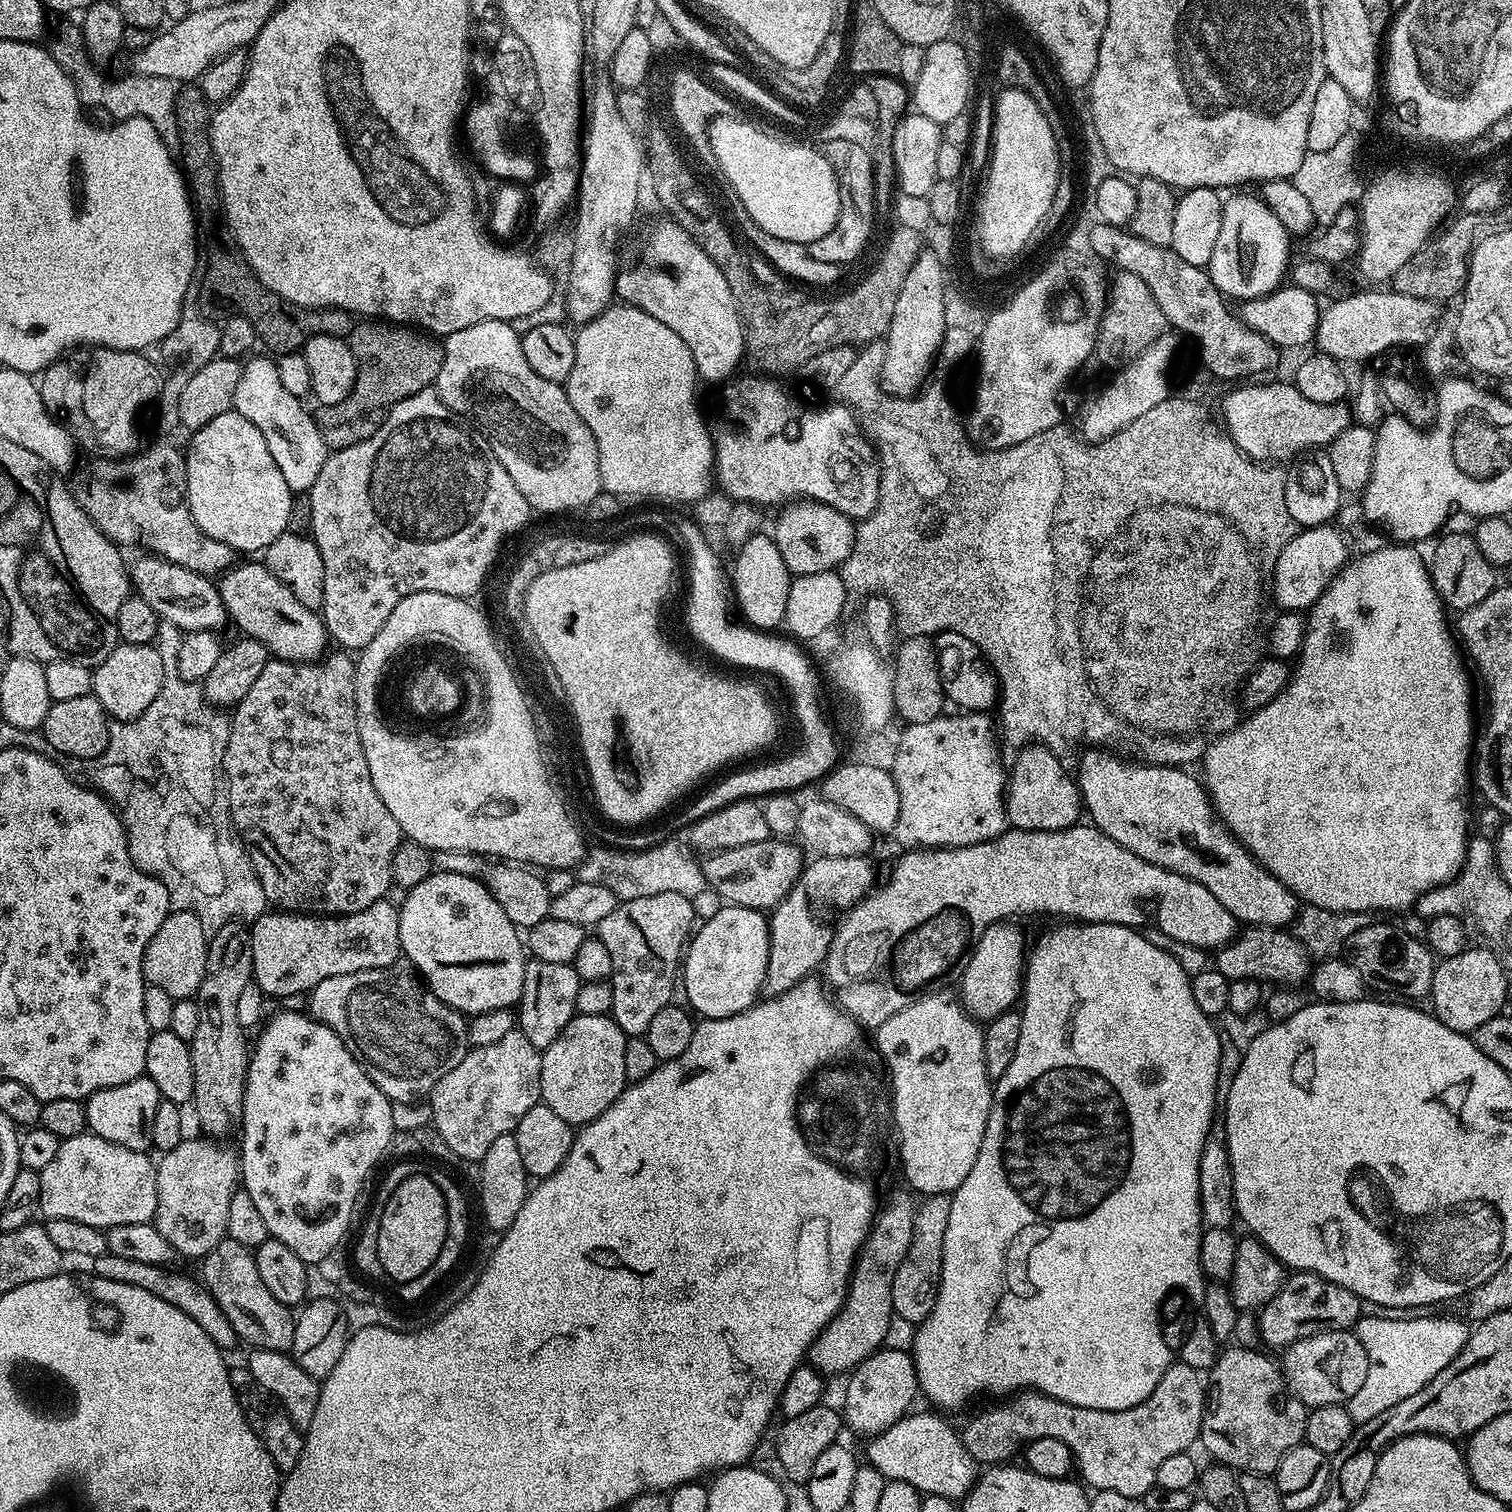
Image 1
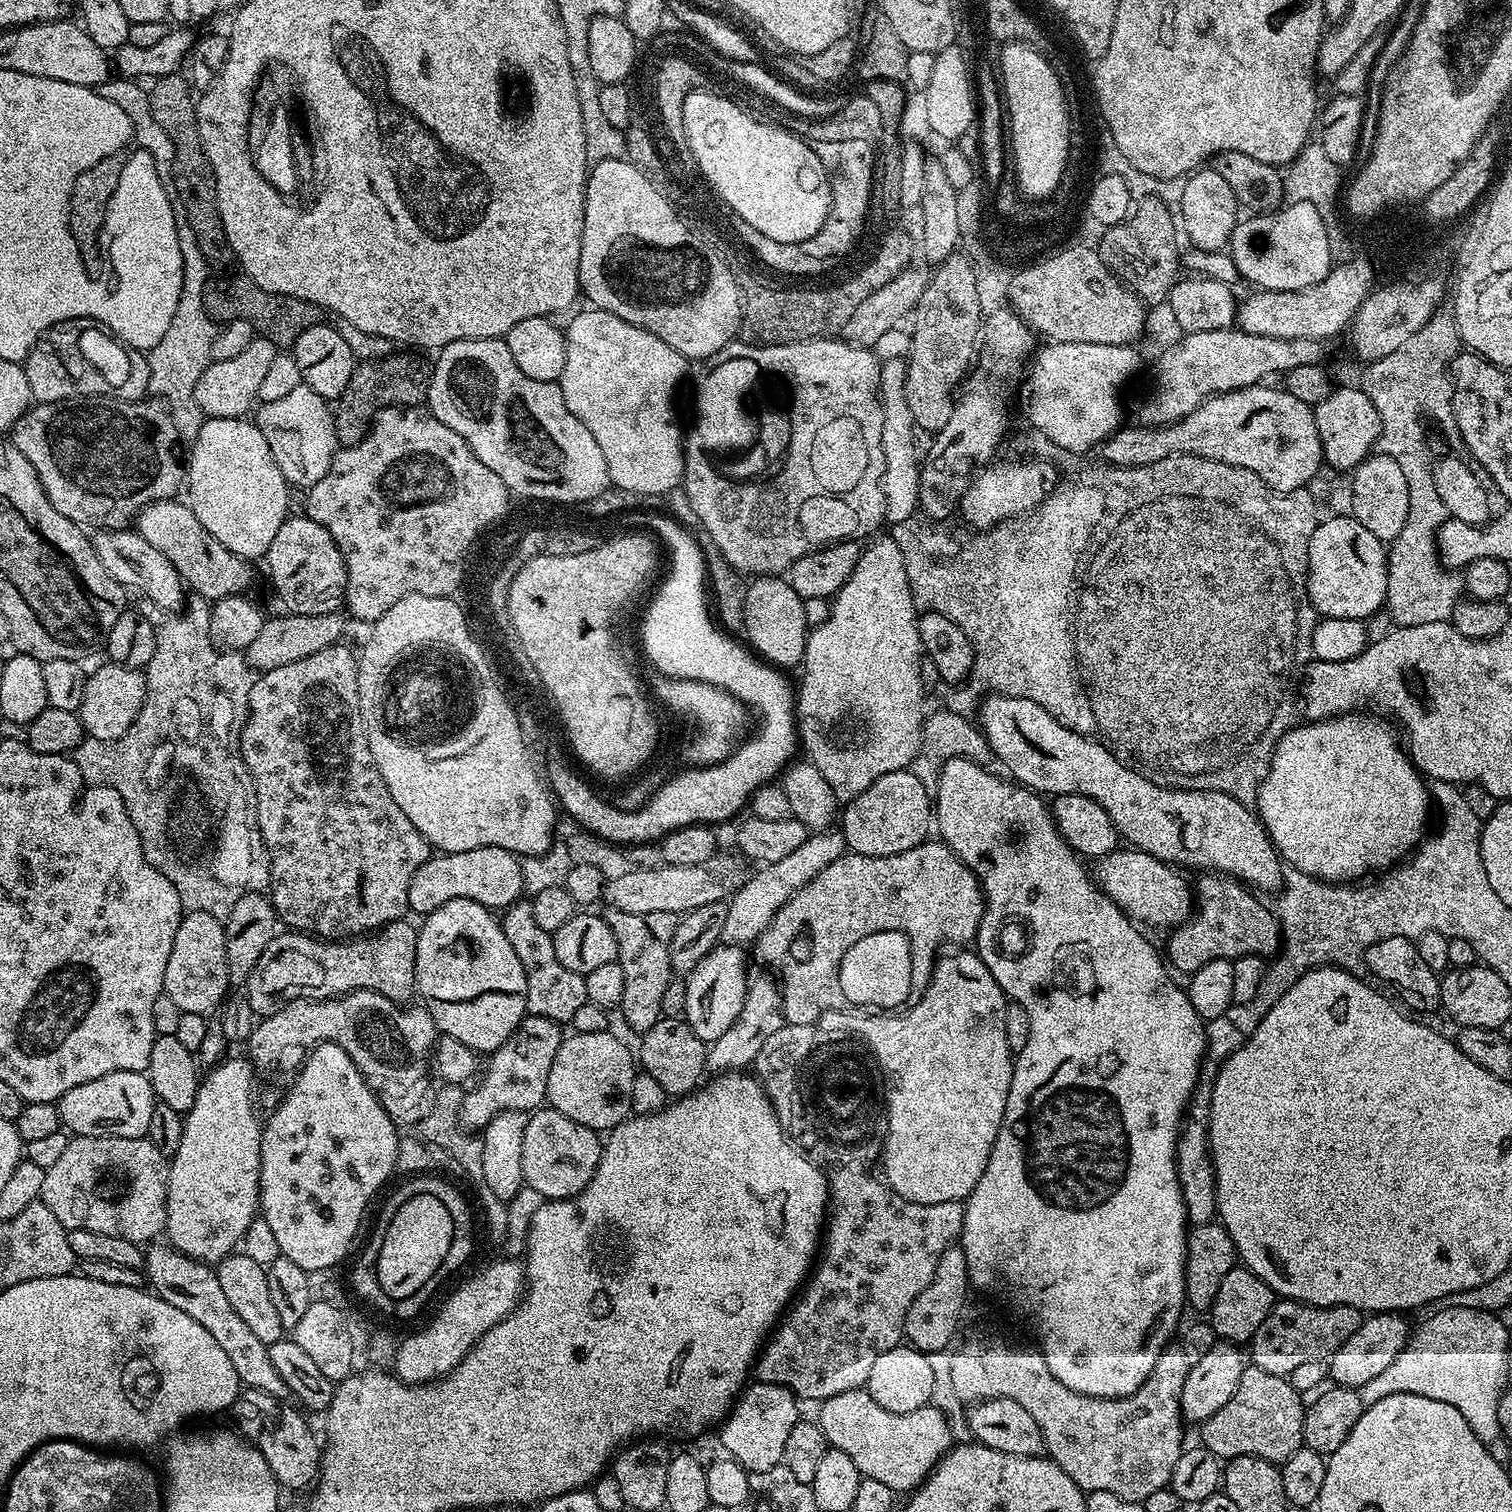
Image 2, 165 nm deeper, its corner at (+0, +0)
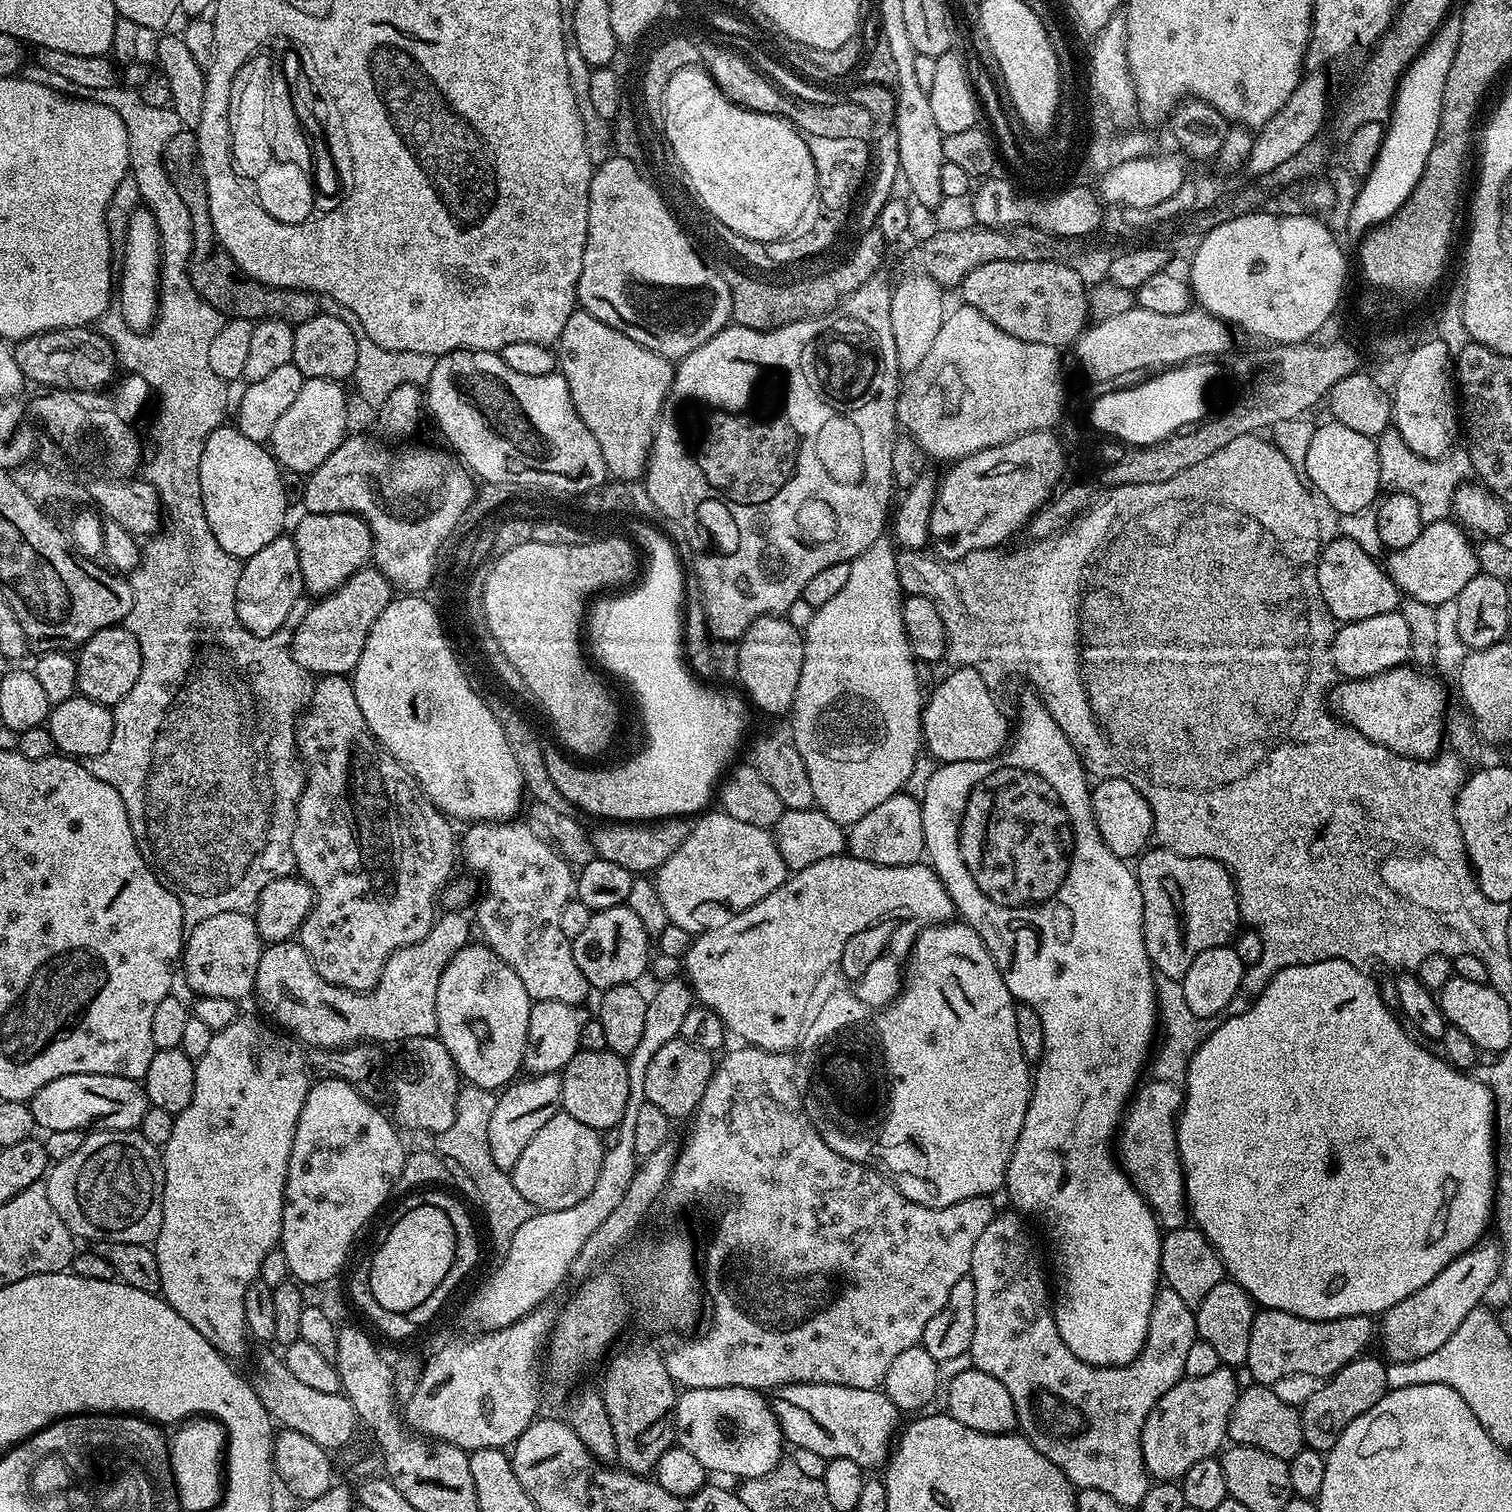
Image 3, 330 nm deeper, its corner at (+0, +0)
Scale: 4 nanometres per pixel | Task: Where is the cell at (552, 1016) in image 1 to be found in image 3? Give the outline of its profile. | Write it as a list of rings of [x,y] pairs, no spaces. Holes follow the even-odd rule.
[[[513,818],[469,823],[465,827],[468,829],[464,832],[464,840],[462,836],[459,841],[458,856],[462,864],[464,860],[465,866],[473,872],[473,877],[484,876],[488,883],[484,888],[484,897],[476,908],[475,923],[479,931],[480,928],[484,931],[483,943],[491,948],[495,956],[502,958],[502,962],[506,962],[514,974],[518,974],[518,979],[522,986],[526,986],[526,994],[532,1001],[583,1005],[583,1000],[590,993],[590,985],[586,982],[586,974],[578,970],[578,962],[574,962],[572,953],[572,941],[562,934],[560,925],[562,906],[566,906],[566,902],[574,896],[573,867],[547,839],[540,840],[541,833],[531,823],[519,824],[518,821]]]

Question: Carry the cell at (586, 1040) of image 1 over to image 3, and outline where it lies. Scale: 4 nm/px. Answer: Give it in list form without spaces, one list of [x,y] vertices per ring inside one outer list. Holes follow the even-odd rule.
[[[607,1050],[603,1052],[579,1051],[564,1068],[562,1082],[562,1108],[578,1122],[597,1130],[615,1129],[623,1116],[627,1100],[627,1066],[625,1057]]]

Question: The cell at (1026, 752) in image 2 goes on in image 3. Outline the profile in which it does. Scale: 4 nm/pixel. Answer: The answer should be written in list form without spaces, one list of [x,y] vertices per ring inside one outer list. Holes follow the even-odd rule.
[[[956,666],[951,671],[944,681],[941,679],[931,689],[932,697],[929,700],[927,697],[922,704],[920,730],[927,755],[929,752],[940,764],[988,760],[1000,755],[1010,740],[1010,720],[1008,724],[1007,718],[1000,713],[1000,708],[988,689],[991,688],[989,681],[973,668]]]

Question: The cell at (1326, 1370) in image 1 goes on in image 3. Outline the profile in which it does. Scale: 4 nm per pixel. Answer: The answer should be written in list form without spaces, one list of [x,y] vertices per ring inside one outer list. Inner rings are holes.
[[[1481,1242],[1466,1254],[1454,1258],[1446,1270],[1426,1282],[1422,1290],[1410,1294],[1410,1298],[1402,1298],[1402,1302],[1383,1313],[1381,1320],[1384,1321],[1378,1324],[1378,1344],[1380,1340],[1383,1355],[1389,1361],[1417,1360],[1426,1358],[1426,1354],[1434,1354],[1434,1350],[1439,1350],[1450,1334],[1462,1326],[1466,1314],[1481,1307],[1486,1290],[1490,1290],[1494,1278],[1500,1273],[1501,1245],[1488,1243]]]

